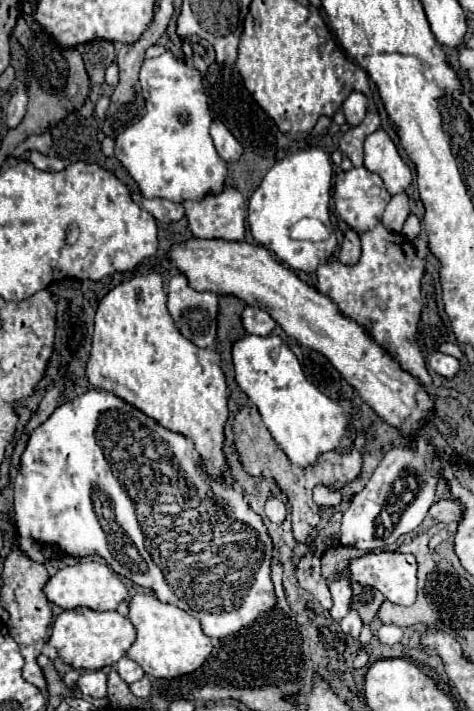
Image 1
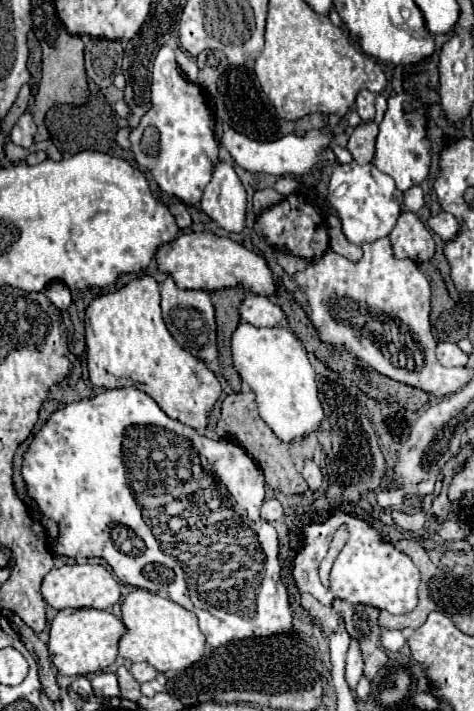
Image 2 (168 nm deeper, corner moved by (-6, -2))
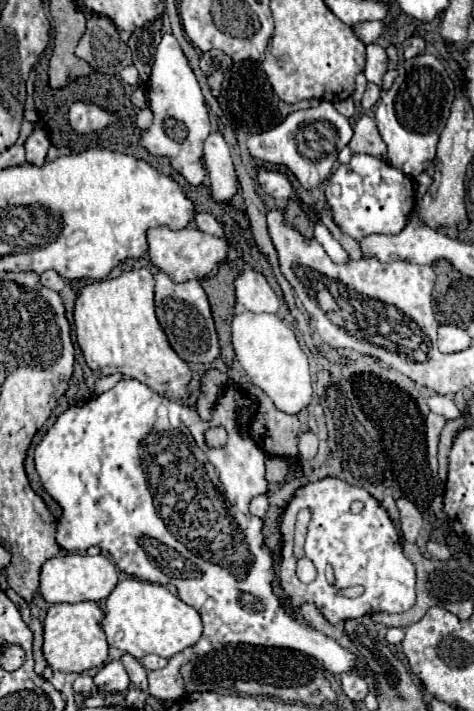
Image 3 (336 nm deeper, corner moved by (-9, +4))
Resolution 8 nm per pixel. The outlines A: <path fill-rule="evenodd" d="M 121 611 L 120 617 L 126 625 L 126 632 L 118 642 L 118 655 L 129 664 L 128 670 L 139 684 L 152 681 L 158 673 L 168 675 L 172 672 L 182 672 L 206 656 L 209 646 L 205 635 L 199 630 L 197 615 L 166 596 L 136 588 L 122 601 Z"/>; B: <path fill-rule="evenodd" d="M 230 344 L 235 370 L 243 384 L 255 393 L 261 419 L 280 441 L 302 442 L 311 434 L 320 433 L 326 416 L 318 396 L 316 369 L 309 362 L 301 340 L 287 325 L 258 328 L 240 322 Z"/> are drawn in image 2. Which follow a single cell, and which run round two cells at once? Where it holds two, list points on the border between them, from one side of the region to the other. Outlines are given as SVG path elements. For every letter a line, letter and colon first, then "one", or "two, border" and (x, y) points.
A: two, border (129, 664), (145, 661), (158, 672)
B: one

